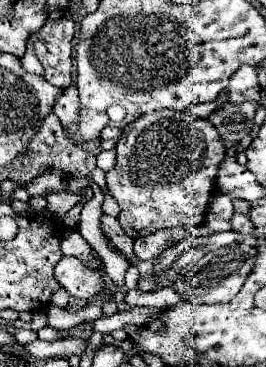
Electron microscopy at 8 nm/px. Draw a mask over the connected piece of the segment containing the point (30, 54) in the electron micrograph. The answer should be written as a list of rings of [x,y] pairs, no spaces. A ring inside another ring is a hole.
[[[31,34],[26,45],[26,51],[24,57],[22,57],[22,67],[28,71],[28,73],[36,73],[36,75],[42,75],[42,65],[38,63],[38,57],[35,55],[33,47],[33,39],[35,34]]]

